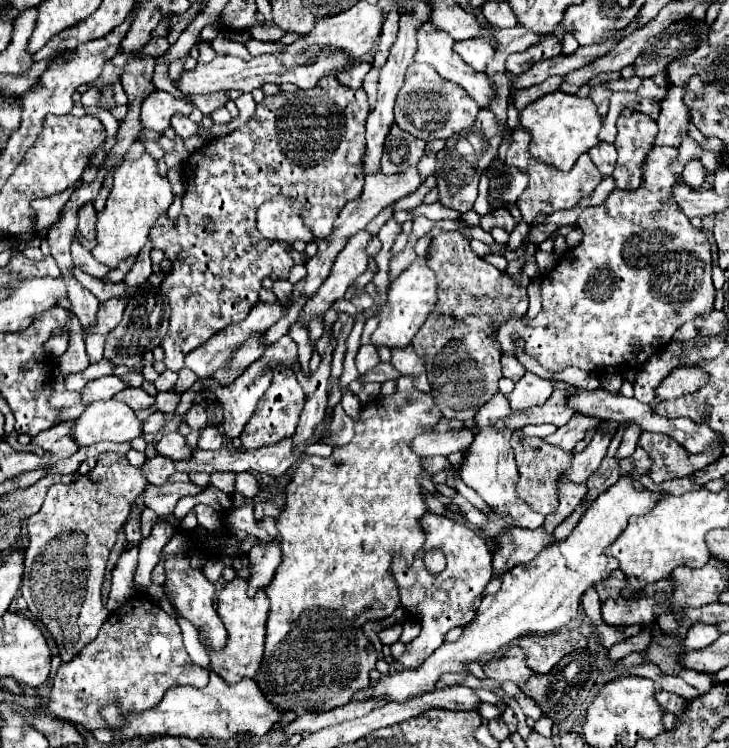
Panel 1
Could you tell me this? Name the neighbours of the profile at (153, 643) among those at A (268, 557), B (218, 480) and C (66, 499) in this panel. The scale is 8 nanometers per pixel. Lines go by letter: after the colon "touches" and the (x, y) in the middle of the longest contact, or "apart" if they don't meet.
A: apart
B: apart
C: touches (89, 642)

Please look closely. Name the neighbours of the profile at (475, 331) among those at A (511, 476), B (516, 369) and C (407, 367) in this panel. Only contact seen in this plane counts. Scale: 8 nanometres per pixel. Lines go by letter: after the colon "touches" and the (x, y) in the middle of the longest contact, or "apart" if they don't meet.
A: touches (483, 404)
B: touches (501, 365)
C: touches (424, 364)

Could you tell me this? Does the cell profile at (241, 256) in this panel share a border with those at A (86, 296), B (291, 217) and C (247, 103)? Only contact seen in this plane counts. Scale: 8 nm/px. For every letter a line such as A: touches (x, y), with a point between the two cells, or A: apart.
A: apart
B: touches (303, 219)
C: touches (246, 121)

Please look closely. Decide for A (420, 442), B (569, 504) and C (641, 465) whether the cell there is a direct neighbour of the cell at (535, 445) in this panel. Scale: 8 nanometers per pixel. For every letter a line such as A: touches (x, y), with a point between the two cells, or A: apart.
A: apart
B: touches (558, 500)
C: apart

